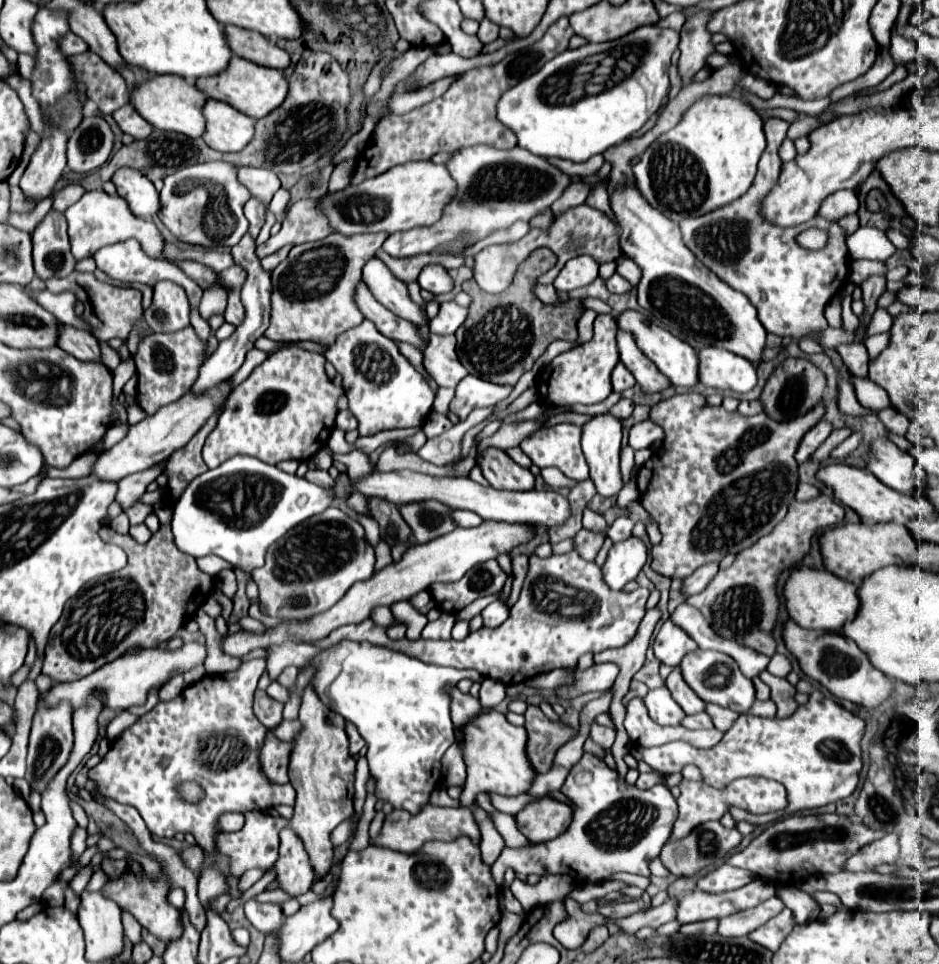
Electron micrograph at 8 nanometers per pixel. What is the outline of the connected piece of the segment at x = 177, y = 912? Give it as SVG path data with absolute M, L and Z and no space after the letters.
M127 865L127 869L121 875L109 877L109 881L101 889L101 893L107 899L115 901L123 911L131 913L139 921L139 925L145 927L149 933L153 933L157 939L161 939L163 943L171 943L183 935L183 927L181 927L183 923L181 923L181 909L173 907L167 901L169 889L171 889L171 883L169 883L169 877L165 875L165 871L159 871L157 877L151 877L143 867L141 867L141 871L135 871L131 865Z

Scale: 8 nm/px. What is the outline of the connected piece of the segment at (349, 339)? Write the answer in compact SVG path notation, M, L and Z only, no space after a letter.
M371 321L341 333L333 345L325 351L325 359L333 363L341 375L345 395L349 399L349 411L357 417L359 435L375 435L385 429L419 427L429 417L433 407L433 391L415 371L415 367L399 353L399 347L389 337L381 335Z

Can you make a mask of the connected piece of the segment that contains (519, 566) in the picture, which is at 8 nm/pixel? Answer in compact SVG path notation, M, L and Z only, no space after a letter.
M513 555L511 557L511 565L513 565L513 587L511 587L511 597L509 597L507 607L511 607L517 601L517 597L519 597L519 591L521 591L525 573L527 573L527 561L529 559L525 555Z

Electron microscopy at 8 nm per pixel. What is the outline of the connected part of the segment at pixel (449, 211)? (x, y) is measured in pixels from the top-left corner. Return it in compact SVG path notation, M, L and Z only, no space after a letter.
M487 145L459 149L453 153L447 169L457 181L457 195L447 205L443 219L431 227L391 233L381 247L387 255L405 259L419 253L431 253L439 245L455 239L459 233L467 233L471 239L481 241L495 229L511 227L517 219L531 221L533 215L551 207L551 203L571 183L569 175L521 147L513 147L509 151L499 151Z

